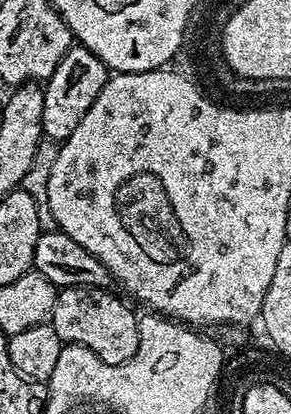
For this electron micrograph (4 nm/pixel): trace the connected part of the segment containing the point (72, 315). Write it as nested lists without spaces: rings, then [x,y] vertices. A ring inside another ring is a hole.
[[[60,289],[50,324],[64,345],[81,345],[94,355],[98,355],[111,365],[125,365],[130,356],[128,329],[135,330],[138,325],[138,313],[128,309],[129,302],[123,296],[115,297],[103,289]]]

